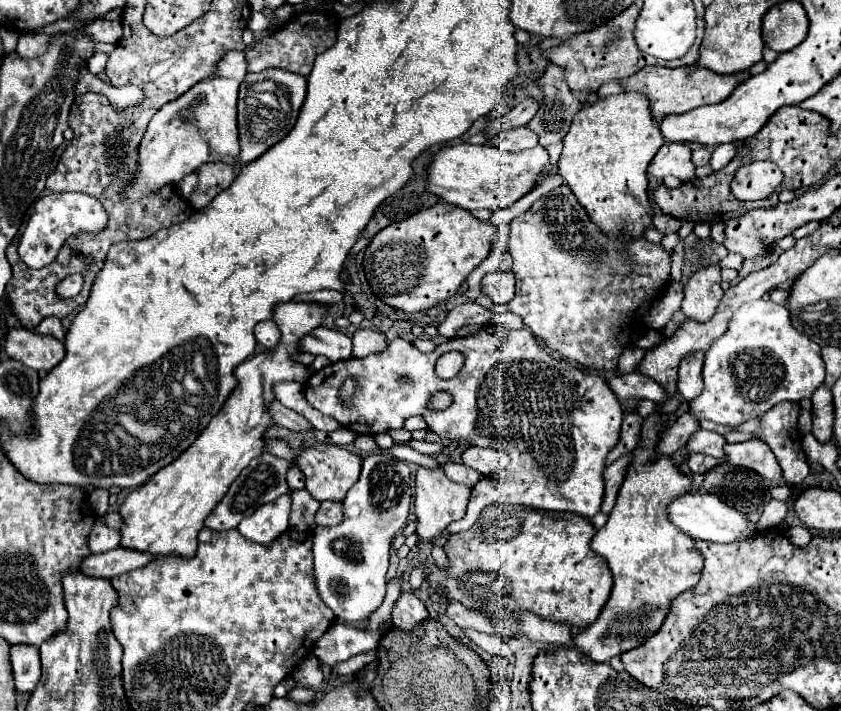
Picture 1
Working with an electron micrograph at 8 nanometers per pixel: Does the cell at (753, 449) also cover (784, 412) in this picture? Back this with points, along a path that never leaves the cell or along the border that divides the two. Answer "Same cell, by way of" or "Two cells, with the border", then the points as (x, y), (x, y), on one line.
Two cells, with the border (756, 438), (764, 441), (775, 454), (782, 469), (782, 479)

